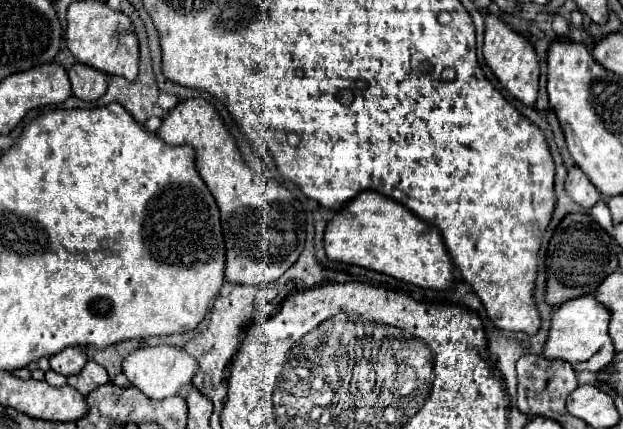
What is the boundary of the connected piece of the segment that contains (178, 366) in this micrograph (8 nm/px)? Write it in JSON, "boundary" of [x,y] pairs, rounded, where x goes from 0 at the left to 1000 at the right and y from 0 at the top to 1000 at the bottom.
{"boundary":[[[257,802],[244,811],[222,811],[212,825],[205,825],[196,844],[196,867],[202,872],[209,895],[228,909],[231,918],[238,918],[238,928],[257,932],[257,928],[283,923],[295,895],[308,890],[308,876],[315,872],[315,839],[302,830],[292,811]]]}

